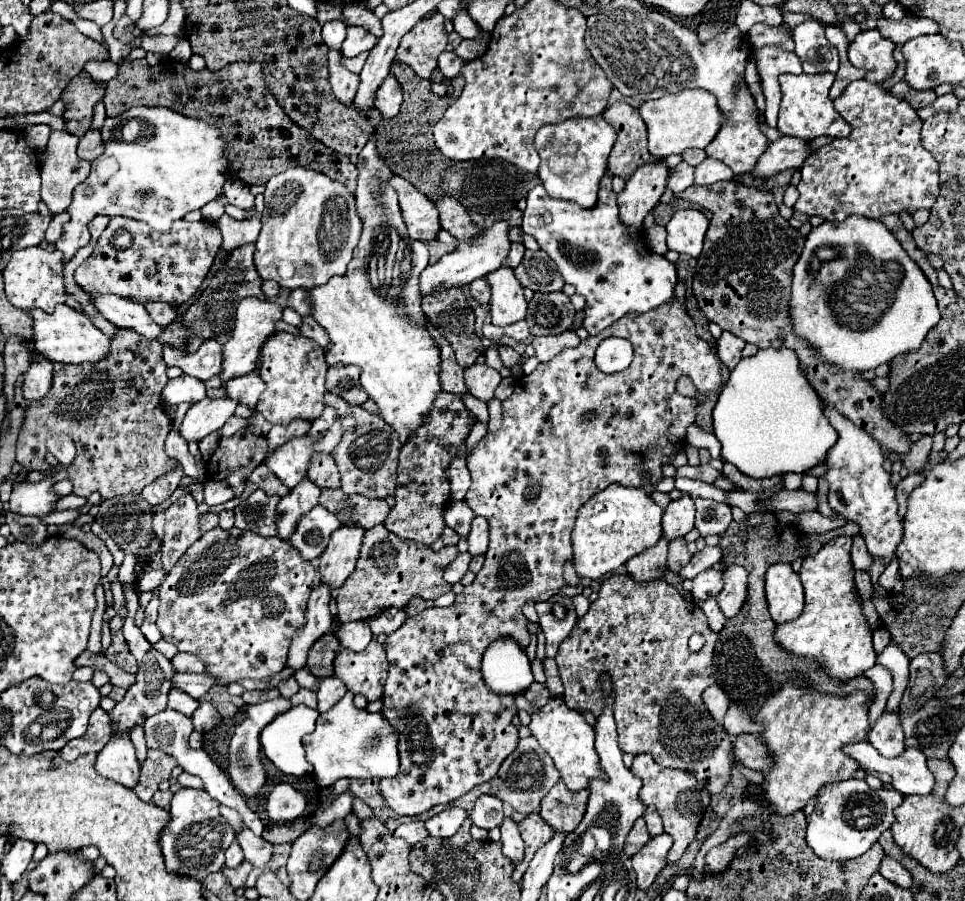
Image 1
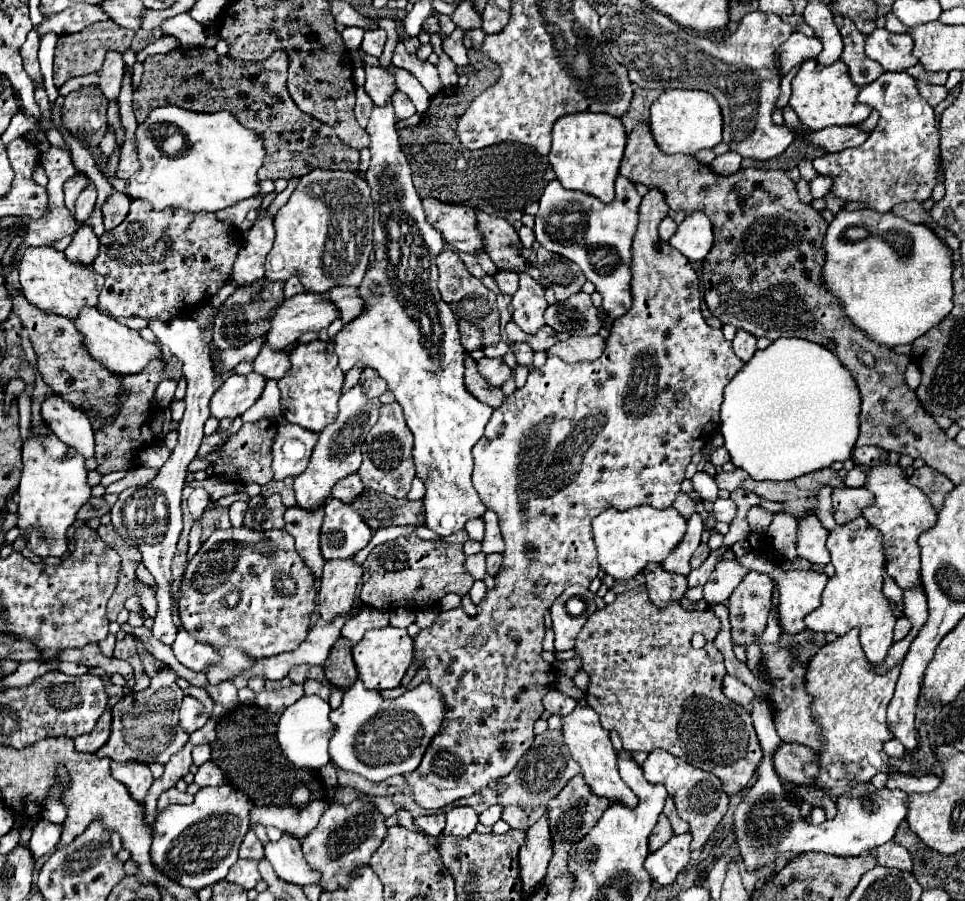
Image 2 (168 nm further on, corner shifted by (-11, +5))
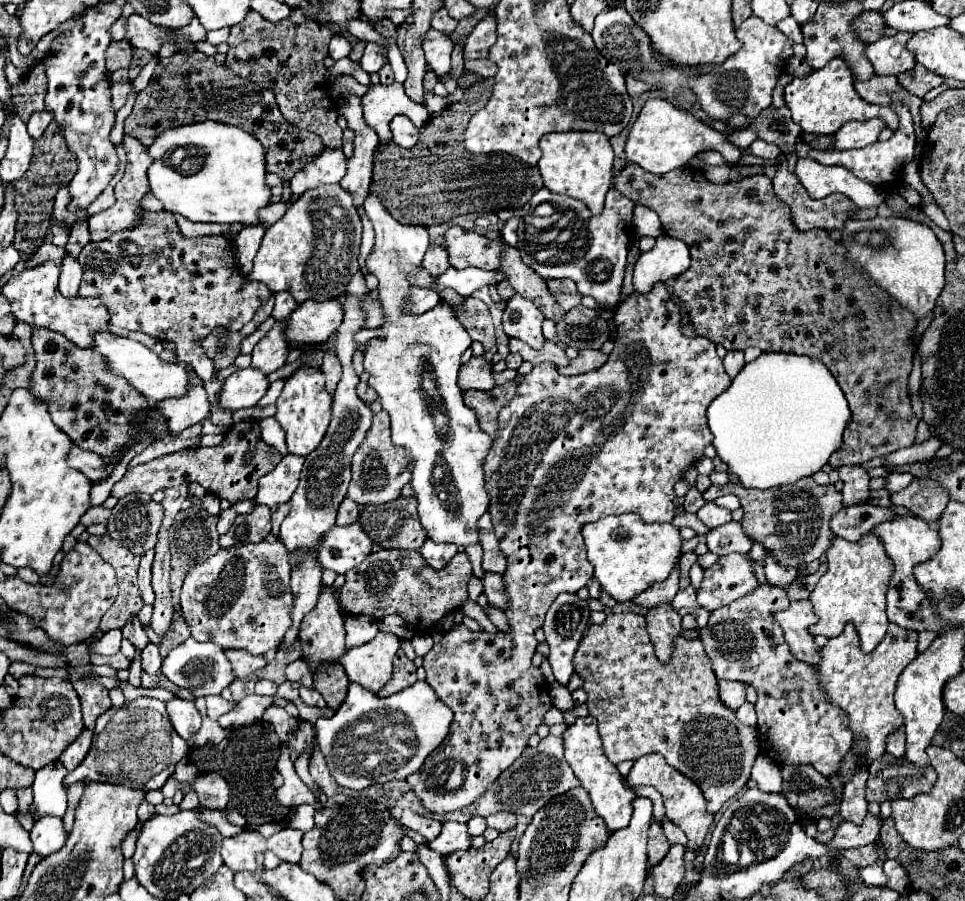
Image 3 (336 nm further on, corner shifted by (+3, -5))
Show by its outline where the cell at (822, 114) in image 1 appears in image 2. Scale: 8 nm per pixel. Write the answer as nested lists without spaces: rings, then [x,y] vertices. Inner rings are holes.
[[[808,60],[800,66],[796,76],[792,78],[792,96],[790,108],[798,114],[802,126],[806,130],[822,130],[828,126],[856,126],[870,116],[870,108],[856,100],[858,86],[852,84],[848,68],[842,64],[822,66],[816,60]]]

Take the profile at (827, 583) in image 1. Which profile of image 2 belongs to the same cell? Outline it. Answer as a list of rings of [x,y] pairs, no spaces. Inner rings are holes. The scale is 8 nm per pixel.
[[[820,486],[818,494],[814,496],[814,514],[830,532],[826,548],[836,572],[822,592],[822,604],[804,618],[804,624],[812,632],[832,632],[836,636],[844,636],[852,628],[858,628],[866,658],[872,664],[880,664],[892,646],[892,630],[896,622],[894,614],[888,610],[888,600],[882,594],[882,570],[886,564],[882,552],[882,536],[878,536],[876,528],[870,526],[862,516],[846,525],[836,524],[830,510],[830,494],[830,486]]]

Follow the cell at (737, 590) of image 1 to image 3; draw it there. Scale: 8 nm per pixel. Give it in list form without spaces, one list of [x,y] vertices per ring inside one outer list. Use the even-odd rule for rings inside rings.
[[[762,584],[754,590],[754,594],[746,594],[744,598],[738,598],[736,602],[714,610],[710,614],[706,628],[700,630],[700,640],[704,644],[708,658],[712,660],[712,668],[718,678],[740,680],[756,688],[758,692],[756,716],[758,716],[758,734],[760,734],[762,752],[770,756],[776,764],[808,764],[814,766],[820,774],[832,776],[836,774],[844,756],[852,748],[854,738],[848,726],[848,714],[844,714],[842,708],[832,706],[828,702],[816,666],[796,660],[792,656],[788,642],[784,640],[784,632],[780,630],[780,624],[774,620],[774,614],[778,610],[786,610],[788,606],[790,600],[786,590],[778,586]]]

